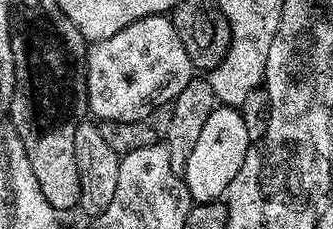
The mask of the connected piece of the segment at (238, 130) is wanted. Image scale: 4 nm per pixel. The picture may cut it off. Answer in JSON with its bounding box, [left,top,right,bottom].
[183,104,250,203]

